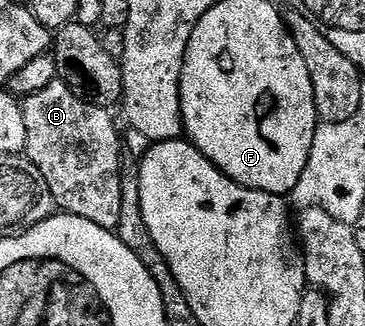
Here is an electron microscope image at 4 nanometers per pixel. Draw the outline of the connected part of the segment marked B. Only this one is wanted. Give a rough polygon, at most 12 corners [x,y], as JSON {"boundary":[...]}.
{"boundary":[[56,81],[23,99],[60,210],[116,229],[123,135]]}

